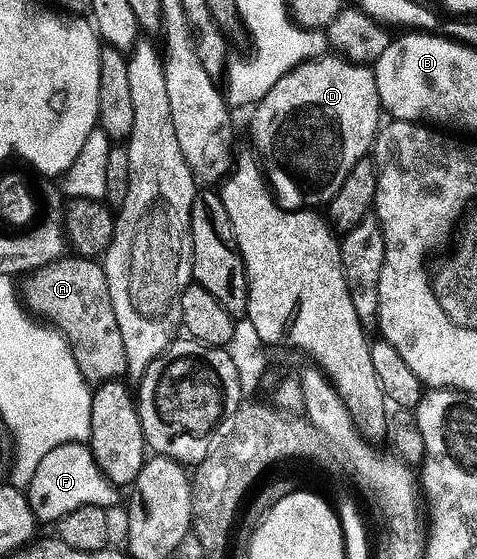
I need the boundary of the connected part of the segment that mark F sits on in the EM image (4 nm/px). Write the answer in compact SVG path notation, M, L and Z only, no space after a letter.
M70 443L61 445L61 449L53 449L53 453L49 453L45 461L41 461L41 466L37 468L37 477L33 477L25 494L40 524L58 524L60 519L82 507L111 508L118 507L121 503L120 488L114 487L105 477L105 473L101 473L87 443Z

